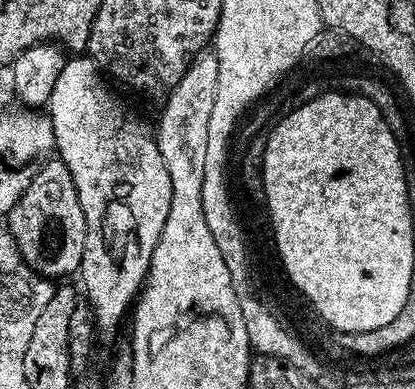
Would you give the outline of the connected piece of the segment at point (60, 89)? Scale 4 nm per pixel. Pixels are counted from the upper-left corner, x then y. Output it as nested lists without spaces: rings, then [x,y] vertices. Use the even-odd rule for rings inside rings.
[[[74,55],[71,56],[61,68],[63,69],[59,71],[58,78],[53,78],[52,81],[52,93],[48,102],[48,116],[54,128],[54,147],[57,160],[62,161],[64,167],[68,167],[68,171],[72,175],[72,183],[78,192],[80,207],[84,211],[86,242],[84,243],[84,255],[82,256],[82,264],[80,266],[80,278],[82,277],[82,285],[86,288],[87,298],[85,297],[85,300],[89,304],[92,320],[97,332],[99,334],[110,333],[125,317],[127,320],[128,314],[131,312],[132,306],[135,304],[136,298],[143,288],[146,273],[150,269],[152,251],[160,239],[160,231],[164,231],[164,223],[168,219],[168,207],[172,207],[172,179],[168,179],[168,167],[164,163],[164,155],[160,155],[158,139],[152,132],[151,126],[149,129],[149,127],[106,86],[107,78],[100,72],[93,59],[88,55]]]

